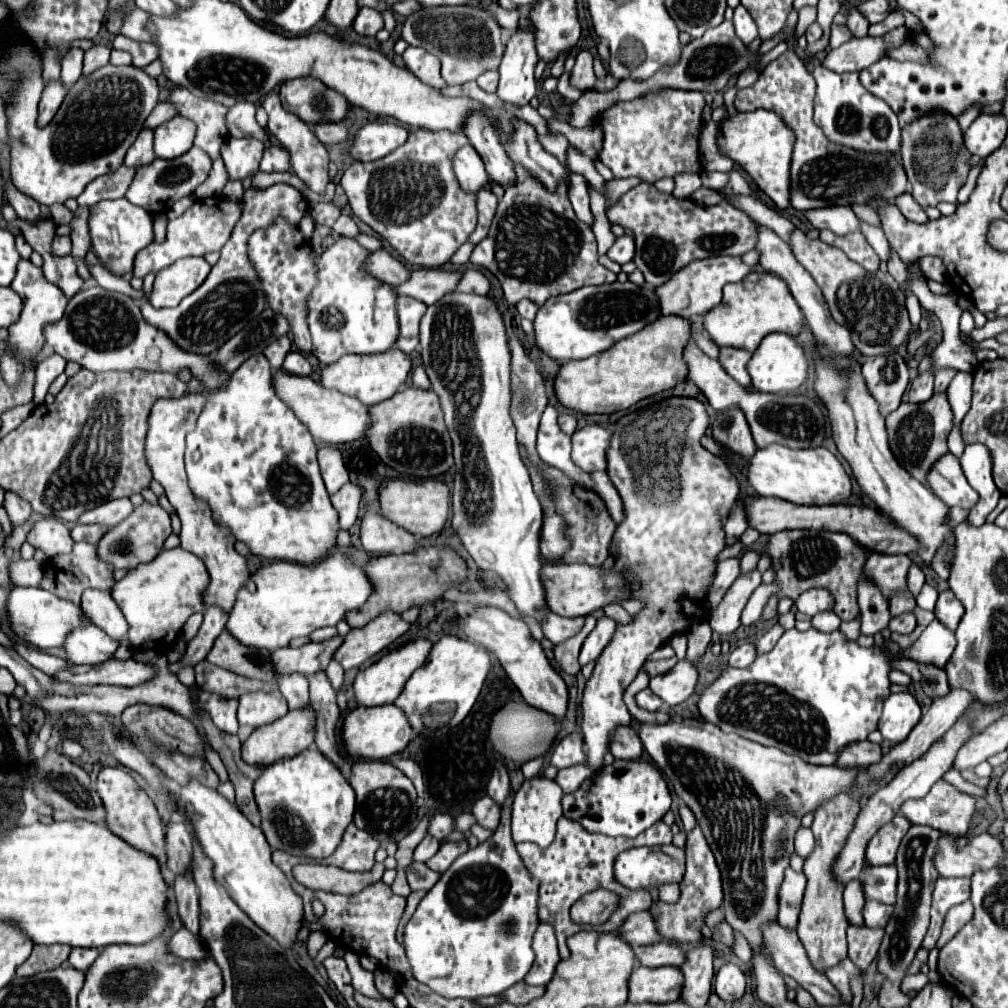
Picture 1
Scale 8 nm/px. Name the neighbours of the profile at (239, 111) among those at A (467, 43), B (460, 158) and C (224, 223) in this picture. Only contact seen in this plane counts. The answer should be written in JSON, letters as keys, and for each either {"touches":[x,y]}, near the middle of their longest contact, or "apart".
{"A":"apart","B":"apart","C":"apart"}

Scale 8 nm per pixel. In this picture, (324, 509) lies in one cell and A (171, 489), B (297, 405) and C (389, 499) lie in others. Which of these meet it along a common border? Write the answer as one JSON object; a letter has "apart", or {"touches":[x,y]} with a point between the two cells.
{"A":{"touches":[188,482]},"B":{"touches":[292,410]},"C":"apart"}

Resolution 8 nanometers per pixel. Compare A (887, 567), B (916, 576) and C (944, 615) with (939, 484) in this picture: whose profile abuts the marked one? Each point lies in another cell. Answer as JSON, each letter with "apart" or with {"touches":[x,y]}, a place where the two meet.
{"A":"apart","B":"apart","C":"apart"}

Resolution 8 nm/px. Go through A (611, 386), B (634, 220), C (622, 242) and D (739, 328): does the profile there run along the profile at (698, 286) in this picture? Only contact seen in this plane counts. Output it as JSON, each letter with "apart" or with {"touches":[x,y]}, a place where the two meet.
{"A":{"touches":[676,315]},"B":{"touches":[696,260]},"C":"apart","D":{"touches":[722,292]}}

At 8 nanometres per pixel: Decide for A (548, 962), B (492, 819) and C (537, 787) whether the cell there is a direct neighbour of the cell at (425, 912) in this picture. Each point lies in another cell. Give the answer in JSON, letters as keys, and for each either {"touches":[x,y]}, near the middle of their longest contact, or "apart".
{"A":{"touches":[533,950]},"B":{"touches":[499,820]},"C":{"touches":[510,825]}}

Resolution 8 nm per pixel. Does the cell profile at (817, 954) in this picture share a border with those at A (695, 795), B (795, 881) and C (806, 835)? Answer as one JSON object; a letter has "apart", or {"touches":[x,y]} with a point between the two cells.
{"A":{"touches":[830,798]},"B":{"touches":[802,898]},"C":{"touches":[814,843]}}

